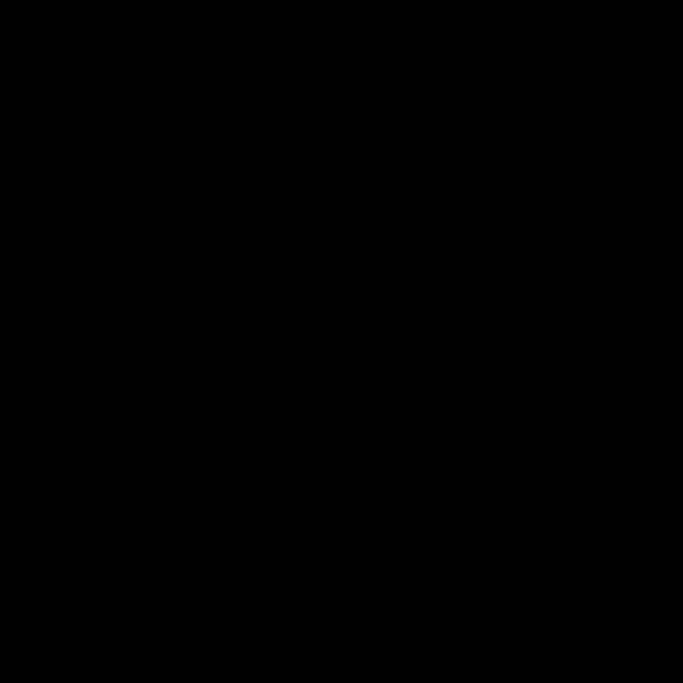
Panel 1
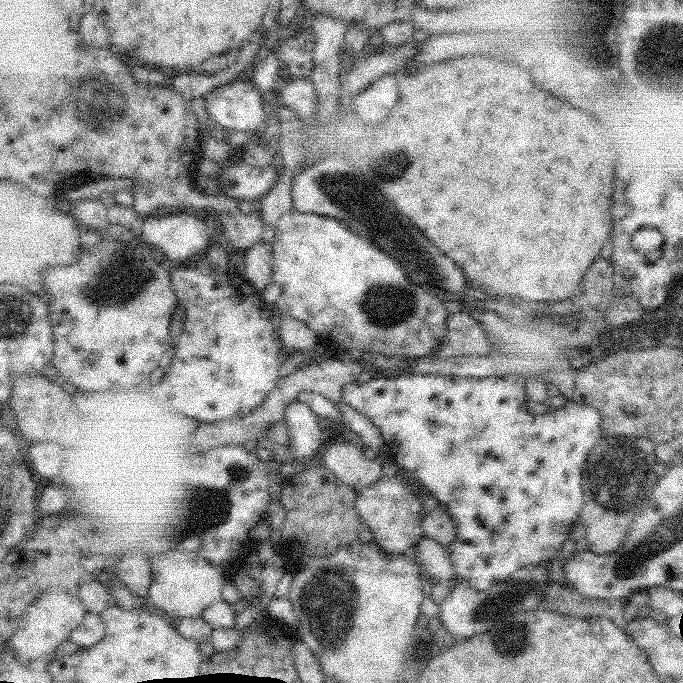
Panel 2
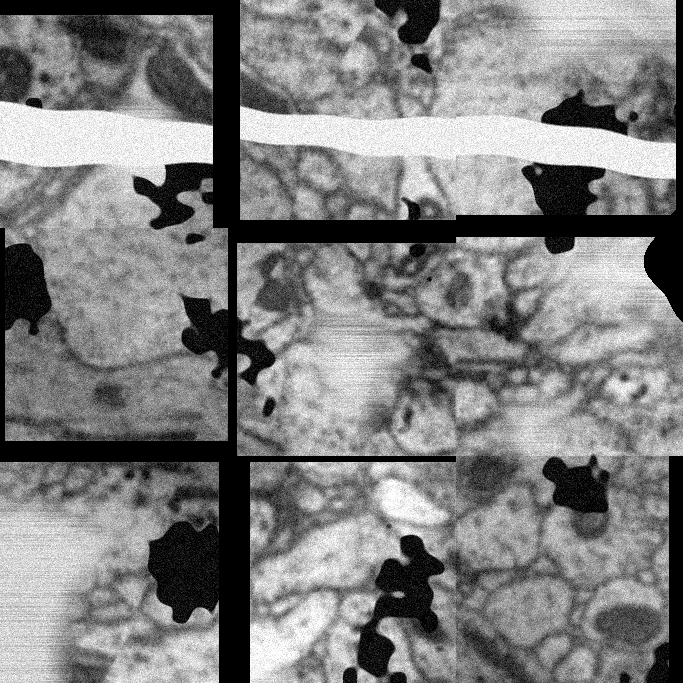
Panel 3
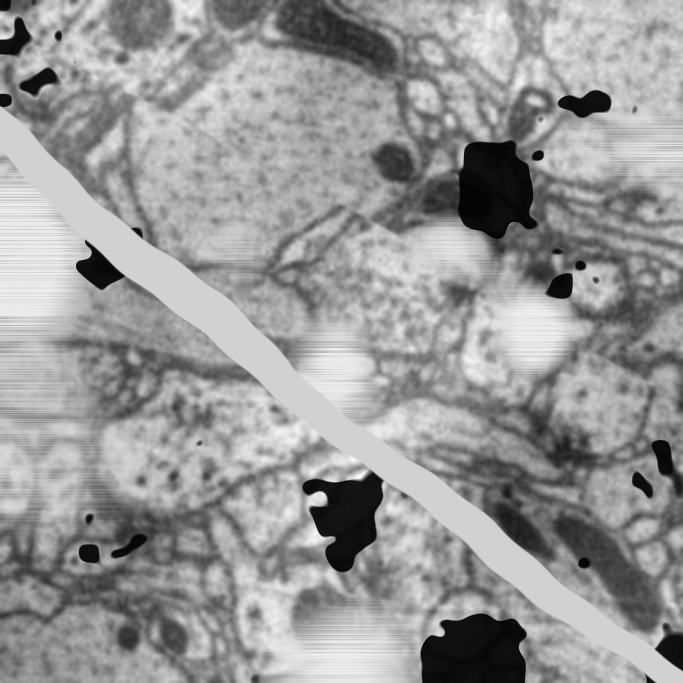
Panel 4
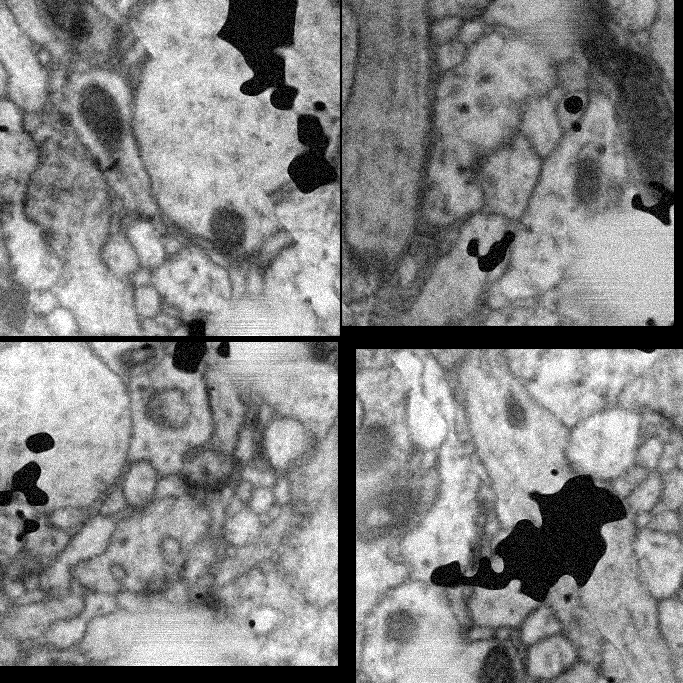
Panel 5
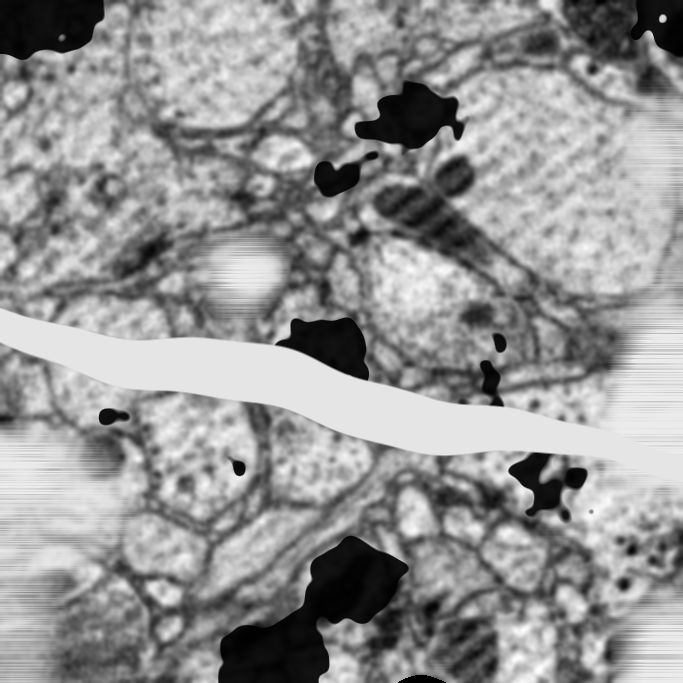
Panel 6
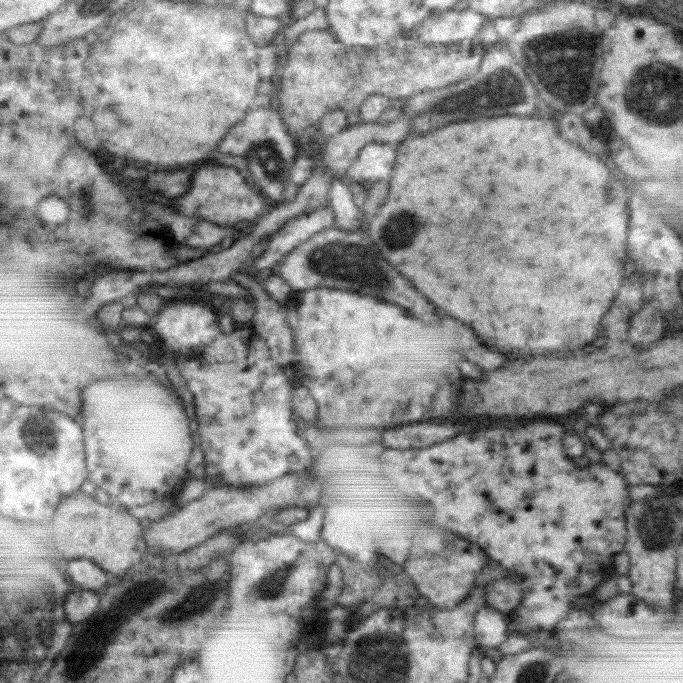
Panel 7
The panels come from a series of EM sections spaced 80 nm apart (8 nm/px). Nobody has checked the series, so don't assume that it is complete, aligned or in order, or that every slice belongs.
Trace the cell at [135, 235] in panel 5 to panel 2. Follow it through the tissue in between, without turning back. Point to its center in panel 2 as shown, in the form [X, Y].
[373, 106]

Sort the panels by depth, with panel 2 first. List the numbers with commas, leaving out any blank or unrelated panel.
2, 6, 7, 4, 3, 5

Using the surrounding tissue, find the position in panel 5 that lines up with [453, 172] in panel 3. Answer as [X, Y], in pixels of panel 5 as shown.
[81, 369]

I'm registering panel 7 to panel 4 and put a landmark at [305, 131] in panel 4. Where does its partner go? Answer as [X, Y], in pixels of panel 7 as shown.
[489, 203]

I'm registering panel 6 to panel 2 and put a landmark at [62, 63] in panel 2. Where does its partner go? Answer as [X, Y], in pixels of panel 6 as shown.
[110, 145]

